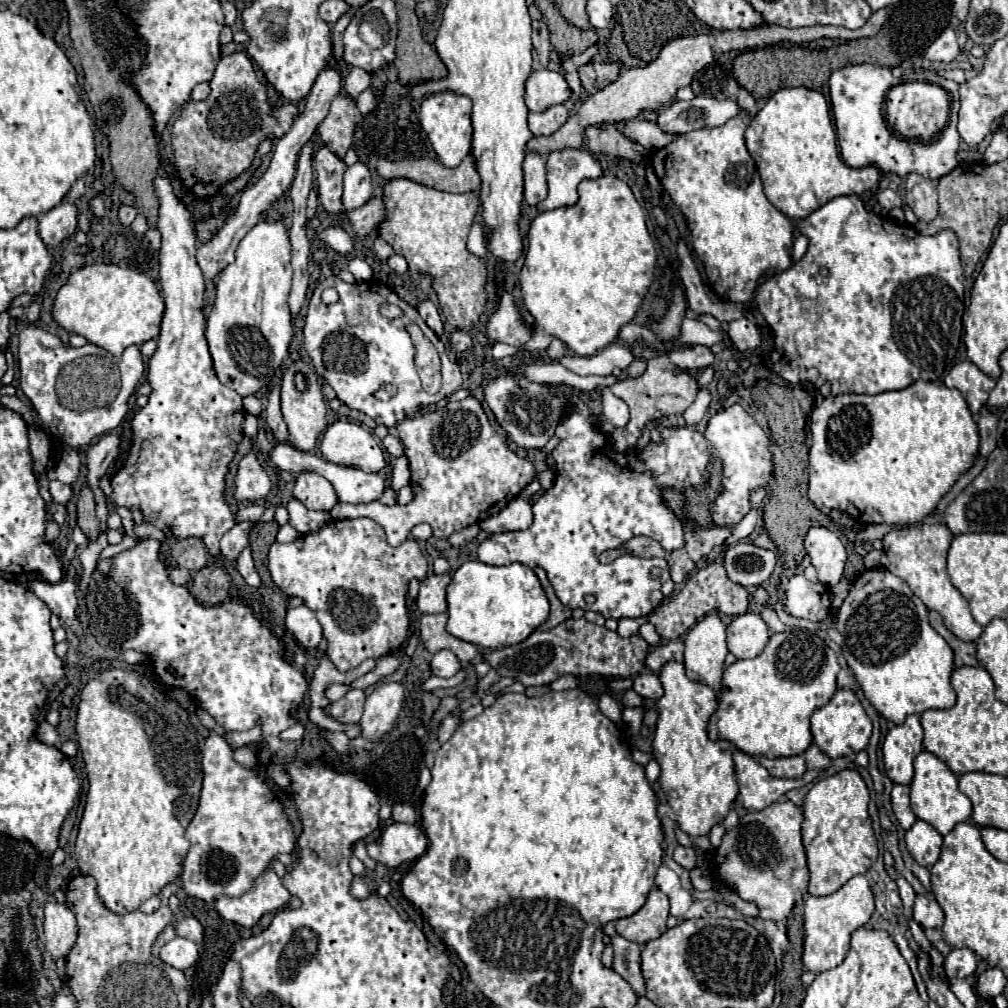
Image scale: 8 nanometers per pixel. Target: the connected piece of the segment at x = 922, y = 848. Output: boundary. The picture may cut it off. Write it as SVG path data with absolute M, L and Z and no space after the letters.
M917 820L907 832L905 832L905 846L915 858L917 864L931 868L935 860L939 858L943 844L943 836L925 820Z

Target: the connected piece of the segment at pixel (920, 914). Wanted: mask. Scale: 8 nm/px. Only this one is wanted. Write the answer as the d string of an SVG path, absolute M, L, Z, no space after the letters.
M919 894L913 906L913 920L923 928L941 928L943 926L943 910L937 900Z

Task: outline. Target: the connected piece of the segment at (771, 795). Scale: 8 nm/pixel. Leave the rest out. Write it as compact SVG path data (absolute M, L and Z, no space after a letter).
M733 750L735 762L735 778L739 784L737 802L741 802L747 810L763 810L777 802L785 792L793 788L801 788L813 782L820 775L820 770L811 770L799 780L779 780L769 776L769 772L753 758L739 750Z

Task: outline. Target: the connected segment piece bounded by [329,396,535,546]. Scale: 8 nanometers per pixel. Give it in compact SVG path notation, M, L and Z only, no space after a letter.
M469 396L461 402L449 402L445 408L439 408L435 412L415 414L415 416L403 420L401 424L397 424L397 432L403 442L405 456L409 460L411 488L415 492L415 498L407 506L375 506L375 502L369 502L369 504L343 504L343 502L339 502L329 512L335 520L341 520L341 518L371 518L371 520L375 520L385 530L387 542L391 546L399 546L401 538L407 538L411 528L421 522L431 524L433 536L447 540L453 532L459 532L469 524L481 522L487 516L493 516L495 512L505 508L535 478L533 464L527 458L517 456L515 452L511 452L503 444L499 434L493 430L489 418L485 416L481 402L473 396Z

